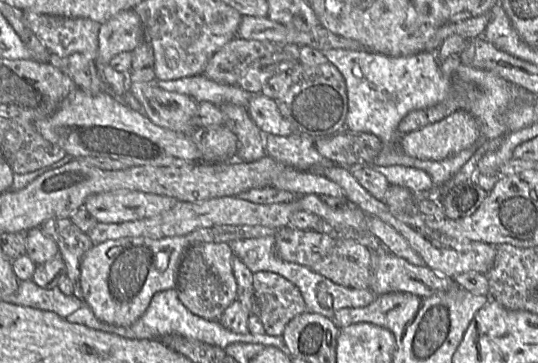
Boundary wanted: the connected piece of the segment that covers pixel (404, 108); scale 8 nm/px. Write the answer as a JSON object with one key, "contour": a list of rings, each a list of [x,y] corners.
{"contour":[[[331,49],[327,51],[321,51],[326,57],[327,61],[332,63],[337,69],[340,71],[342,76],[344,77],[347,89],[347,97],[348,97],[348,112],[345,121],[345,129],[347,132],[362,132],[362,133],[370,133],[377,136],[383,144],[398,144],[400,139],[398,139],[398,124],[400,121],[411,111],[426,109],[429,108],[430,105],[438,102],[443,99],[444,96],[448,95],[448,92],[452,86],[452,78],[446,77],[441,70],[441,63],[439,63],[438,58],[436,56],[436,52],[424,51],[415,55],[402,56],[402,57],[390,57],[378,53],[374,53],[371,51],[353,51],[346,49]]]}

